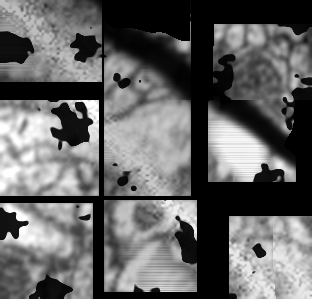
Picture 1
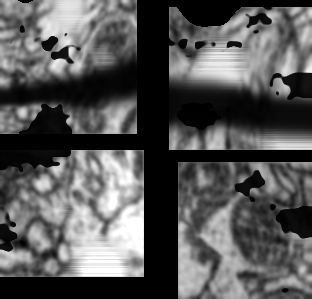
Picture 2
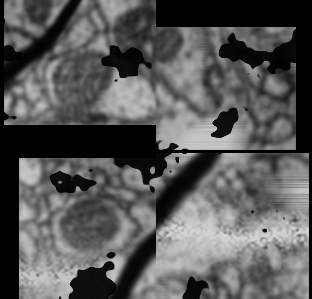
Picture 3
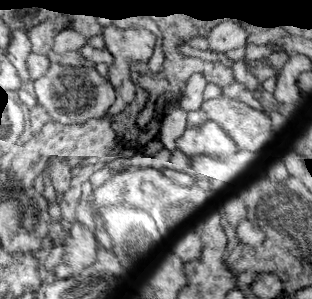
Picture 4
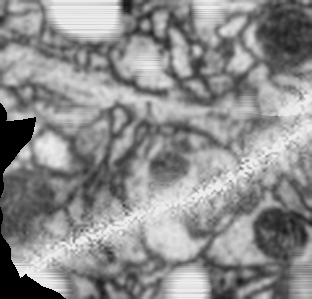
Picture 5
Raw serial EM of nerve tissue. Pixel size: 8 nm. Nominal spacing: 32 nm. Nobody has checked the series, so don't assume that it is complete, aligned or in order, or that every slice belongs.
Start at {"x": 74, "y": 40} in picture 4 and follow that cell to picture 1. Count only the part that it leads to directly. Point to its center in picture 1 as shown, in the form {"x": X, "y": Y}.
{"x": 256, "y": 33}

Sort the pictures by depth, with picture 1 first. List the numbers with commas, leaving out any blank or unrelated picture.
1, 5, 3, 2, 4

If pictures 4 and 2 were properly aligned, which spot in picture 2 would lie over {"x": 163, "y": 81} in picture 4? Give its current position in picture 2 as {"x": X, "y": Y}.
{"x": 20, "y": 60}

